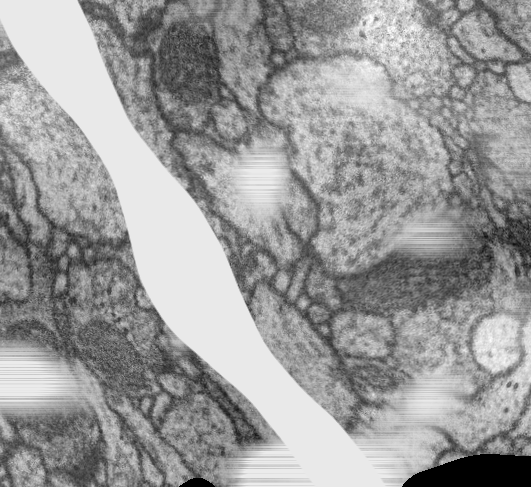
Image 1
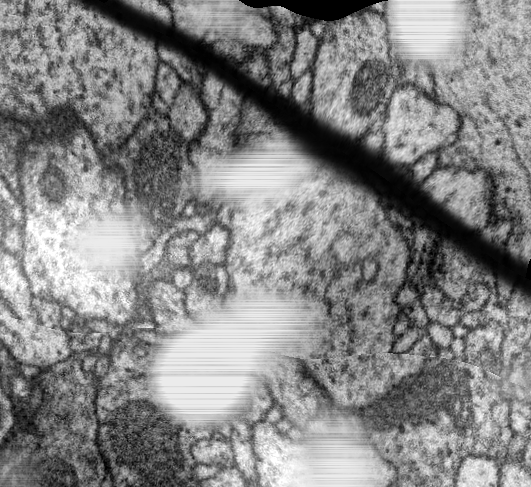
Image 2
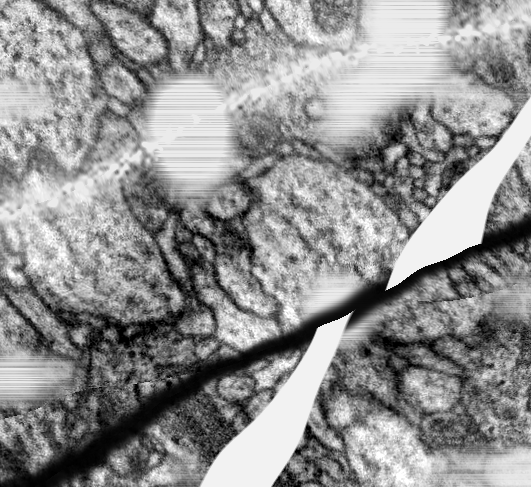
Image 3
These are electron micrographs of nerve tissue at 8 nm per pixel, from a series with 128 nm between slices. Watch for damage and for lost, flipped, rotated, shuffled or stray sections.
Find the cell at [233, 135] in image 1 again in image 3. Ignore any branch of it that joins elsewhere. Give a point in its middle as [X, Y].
[196, 218]

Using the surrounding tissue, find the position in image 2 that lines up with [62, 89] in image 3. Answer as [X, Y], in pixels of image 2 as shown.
[126, 91]

